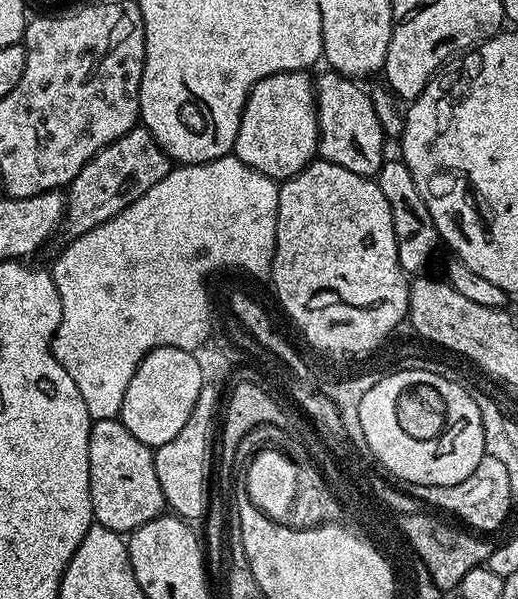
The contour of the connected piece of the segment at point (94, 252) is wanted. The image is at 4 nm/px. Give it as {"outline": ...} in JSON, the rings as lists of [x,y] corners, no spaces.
{"outline":[[[226,156],[223,158],[216,158],[210,162],[200,162],[199,164],[191,164],[190,166],[181,164],[176,168],[170,169],[167,176],[163,176],[163,180],[159,180],[159,184],[155,184],[155,188],[151,188],[148,192],[143,192],[143,196],[139,196],[139,200],[135,200],[135,204],[131,204],[127,208],[123,208],[123,212],[119,212],[119,216],[115,216],[111,220],[107,220],[103,224],[99,224],[95,228],[91,228],[91,232],[87,232],[83,236],[72,239],[68,243],[69,247],[54,260],[53,266],[51,265],[51,273],[55,280],[55,288],[59,288],[59,300],[61,301],[61,319],[59,320],[59,328],[53,333],[53,355],[55,360],[59,360],[59,364],[63,364],[63,368],[67,368],[67,372],[71,375],[71,380],[75,380],[75,388],[79,388],[79,396],[83,396],[83,404],[87,404],[87,412],[90,419],[96,420],[98,418],[117,418],[121,412],[121,405],[123,404],[123,392],[127,388],[127,384],[131,380],[131,376],[139,368],[139,364],[147,355],[149,351],[159,348],[160,346],[175,345],[184,347],[196,347],[205,334],[204,319],[205,315],[202,309],[205,306],[205,298],[209,294],[207,287],[202,283],[202,275],[214,267],[218,270],[218,263],[224,262],[231,268],[242,266],[249,274],[265,274],[268,275],[273,268],[273,249],[277,243],[277,209],[279,208],[279,186],[274,179],[263,176],[263,172],[255,172],[255,168],[251,168],[247,164],[243,164],[243,160],[239,160],[235,156]]]}

